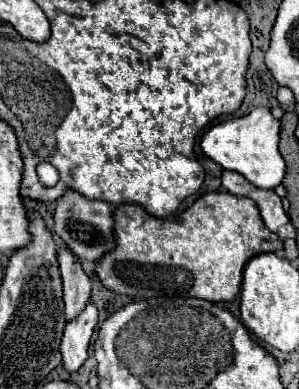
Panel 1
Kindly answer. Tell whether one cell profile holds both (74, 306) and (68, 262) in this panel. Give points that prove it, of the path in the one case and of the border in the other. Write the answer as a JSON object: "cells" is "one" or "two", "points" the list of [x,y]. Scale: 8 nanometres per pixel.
{"cells":"one","points":[[73,285]]}

